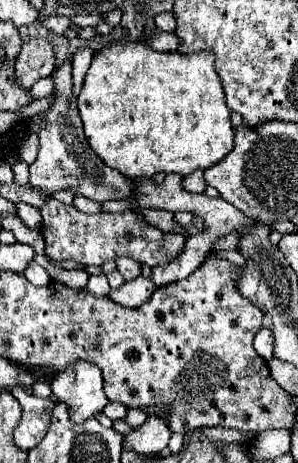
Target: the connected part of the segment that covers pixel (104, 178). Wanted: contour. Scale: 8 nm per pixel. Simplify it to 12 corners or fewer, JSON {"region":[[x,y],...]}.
{"region":[[72,63],[56,67],[56,101],[30,119],[40,151],[28,185],[120,201],[132,181],[106,167],[70,109]]}

